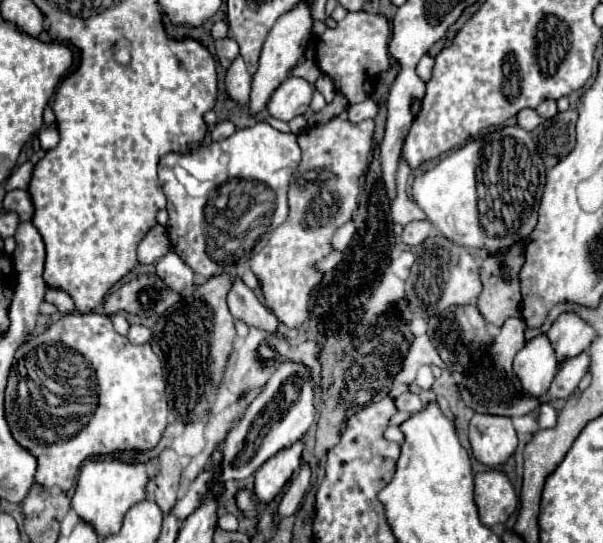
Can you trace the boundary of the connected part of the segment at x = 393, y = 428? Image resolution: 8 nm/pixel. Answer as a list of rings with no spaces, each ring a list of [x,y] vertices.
[[[399,413],[397,417],[393,417],[393,419],[391,419],[389,429],[385,431],[385,437],[387,437],[389,441],[397,441],[397,443],[403,443],[403,441],[405,441],[405,435],[401,433],[399,425],[401,425],[401,423],[403,423],[407,417],[411,417],[411,415],[409,415],[409,413]]]

